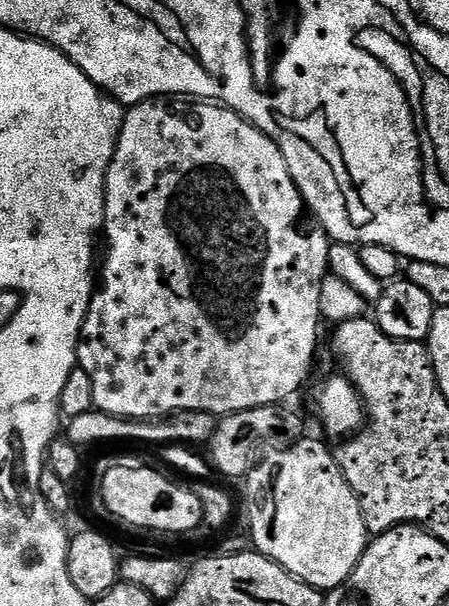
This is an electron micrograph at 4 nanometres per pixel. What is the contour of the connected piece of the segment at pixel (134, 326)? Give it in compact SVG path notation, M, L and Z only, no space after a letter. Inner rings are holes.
M155 97L148 101L142 101L139 105L129 106L125 110L122 119L122 130L118 136L118 146L110 160L110 166L106 172L106 219L104 222L104 237L110 240L110 254L106 257L106 266L100 269L100 288L90 299L90 306L86 312L86 318L82 324L82 333L78 337L78 364L77 368L88 371L88 379L92 379L92 395L94 396L94 409L111 413L114 417L127 419L154 419L159 415L173 415L175 413L212 413L225 415L227 413L239 413L265 405L282 405L302 384L314 365L314 352L318 349L318 325L322 321L320 311L320 283L328 275L326 264L330 261L330 248L332 242L326 235L325 229L314 220L308 212L302 192L296 187L292 175L288 171L288 163L284 163L284 155L280 147L268 135L264 135L250 122L245 121L239 113L234 113L221 103L203 101L201 99L187 99L184 97Z

